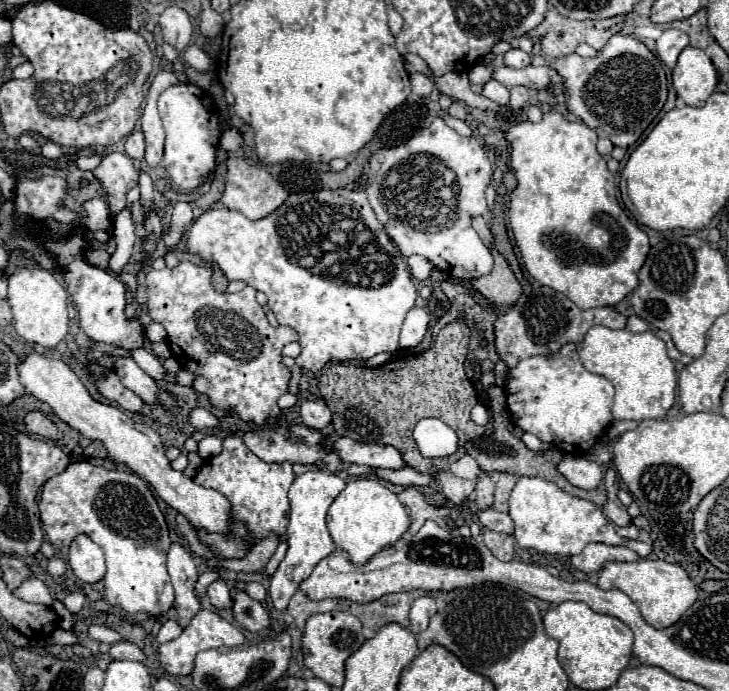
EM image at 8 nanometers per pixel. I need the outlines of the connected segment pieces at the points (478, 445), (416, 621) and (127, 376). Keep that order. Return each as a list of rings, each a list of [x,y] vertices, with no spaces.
[[[492,386],[488,390],[488,396],[490,396],[490,410],[492,410],[492,416],[494,416],[494,432],[490,436],[480,436],[476,440],[470,440],[464,444],[466,448],[466,454],[470,454],[482,472],[490,474],[490,472],[508,472],[508,474],[514,474],[514,476],[538,476],[538,478],[544,478],[556,486],[560,486],[560,490],[576,496],[576,498],[584,498],[592,504],[598,504],[598,506],[604,506],[606,504],[606,492],[596,488],[596,490],[582,490],[582,488],[576,488],[572,486],[558,470],[556,470],[556,464],[560,462],[562,458],[562,452],[560,450],[548,450],[548,452],[532,452],[524,446],[524,442],[516,436],[512,436],[508,432],[508,410],[506,410],[506,394],[500,386]]]
[[[420,596],[414,600],[410,610],[410,632],[420,634],[426,630],[428,620],[436,614],[436,602],[432,596]]]
[[[120,356],[114,360],[114,372],[118,374],[120,382],[138,394],[146,404],[158,402],[156,398],[156,382],[130,358],[130,356]]]

